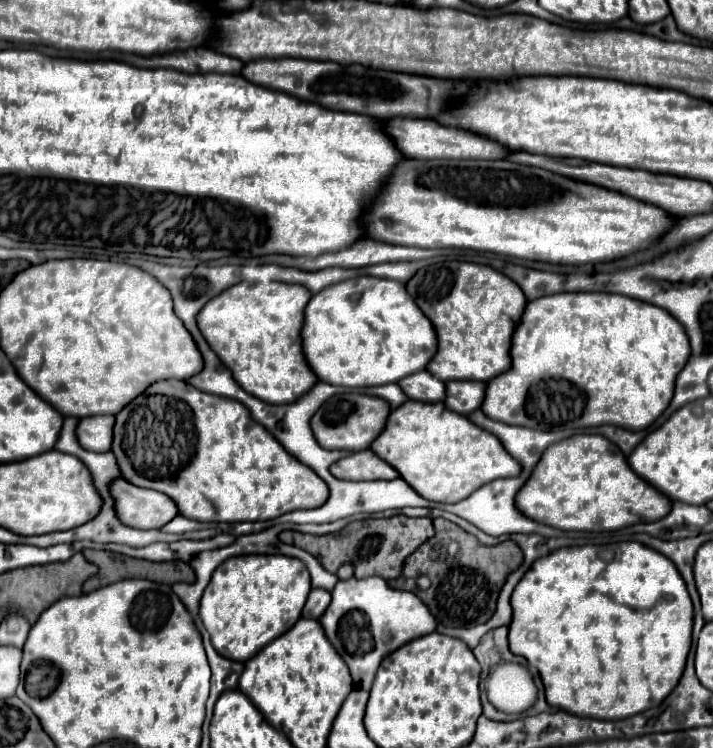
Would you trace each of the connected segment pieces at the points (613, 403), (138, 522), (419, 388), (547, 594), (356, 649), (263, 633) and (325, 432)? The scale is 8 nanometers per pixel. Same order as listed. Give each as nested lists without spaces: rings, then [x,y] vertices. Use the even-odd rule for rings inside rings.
[[[556,293],[530,301],[512,337],[512,369],[486,387],[482,411],[508,425],[540,431],[618,425],[630,431],[650,427],[668,407],[674,383],[690,357],[690,341],[680,321],[666,309],[618,293]]]
[[[116,479],[110,487],[116,499],[118,519],[136,529],[150,529],[150,525],[166,525],[178,515],[178,509],[164,493],[130,485],[126,479]]]
[[[418,371],[410,377],[404,377],[398,381],[402,391],[408,395],[408,399],[414,401],[444,401],[446,397],[446,383],[436,379],[430,371]]]
[[[636,541],[610,543],[610,545],[584,545],[584,547],[562,547],[546,557],[534,561],[534,565],[526,571],[526,575],[520,579],[512,593],[512,623],[510,623],[510,651],[514,655],[526,657],[530,665],[534,665],[540,671],[544,689],[546,689],[546,701],[554,707],[560,707],[568,713],[576,713],[582,717],[594,717],[594,719],[622,719],[632,717],[634,713],[646,711],[654,705],[660,705],[660,701],[678,685],[682,669],[686,665],[686,657],[692,643],[692,601],[686,591],[684,579],[680,577],[674,563],[664,557],[662,553],[648,549],[646,545]]]
[[[352,577],[336,583],[332,603],[320,617],[320,625],[332,647],[346,661],[354,685],[370,691],[380,661],[404,643],[432,633],[436,629],[436,619],[414,593],[392,589],[382,577]]]
[[[238,555],[226,559],[214,571],[208,587],[204,589],[200,601],[200,619],[210,633],[214,649],[222,657],[230,657],[232,661],[248,661],[254,657],[262,647],[266,647],[272,639],[280,637],[300,619],[302,607],[310,593],[310,573],[300,559],[286,557],[286,555]]]
[[[342,393],[328,399],[312,417],[312,431],[316,441],[324,449],[346,449],[346,451],[364,451],[372,441],[384,431],[386,419],[390,415],[390,405],[372,395],[362,393]]]

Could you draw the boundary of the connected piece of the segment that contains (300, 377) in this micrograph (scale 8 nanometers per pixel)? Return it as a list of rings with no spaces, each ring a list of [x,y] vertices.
[[[242,281],[204,305],[198,327],[246,393],[272,405],[294,403],[318,381],[302,351],[304,309],[310,299],[312,293],[302,285]]]

